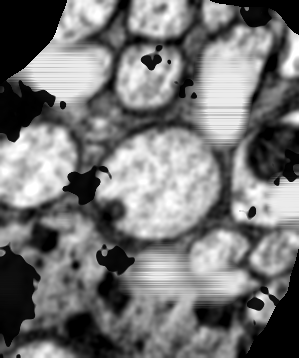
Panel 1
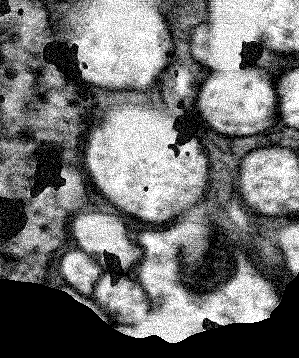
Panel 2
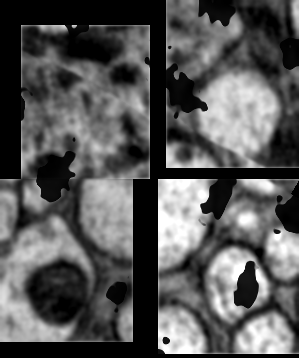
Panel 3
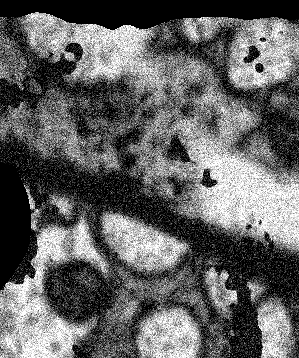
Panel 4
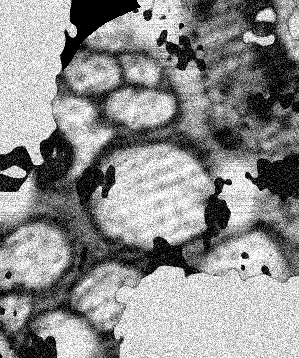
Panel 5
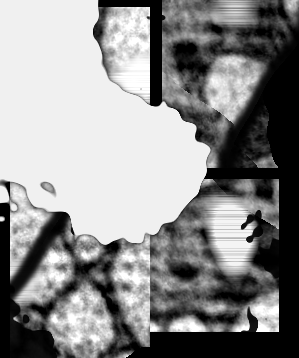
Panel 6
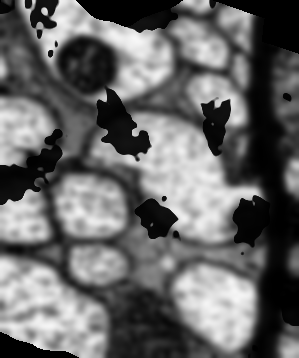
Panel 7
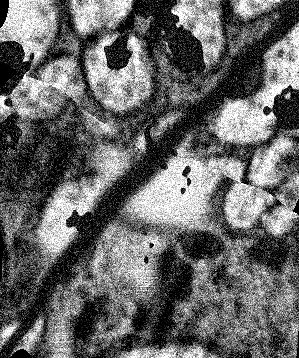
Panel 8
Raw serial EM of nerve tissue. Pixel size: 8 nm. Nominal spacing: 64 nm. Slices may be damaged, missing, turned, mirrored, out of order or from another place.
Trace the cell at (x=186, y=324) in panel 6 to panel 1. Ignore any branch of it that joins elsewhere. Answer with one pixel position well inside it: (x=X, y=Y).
(x=217, y=250)

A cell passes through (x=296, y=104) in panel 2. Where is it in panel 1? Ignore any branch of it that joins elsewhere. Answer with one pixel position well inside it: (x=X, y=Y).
(x=160, y=10)

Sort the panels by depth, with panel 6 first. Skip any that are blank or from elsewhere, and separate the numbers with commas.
6, 7, 8, 1, 3, 5, 4, 2

